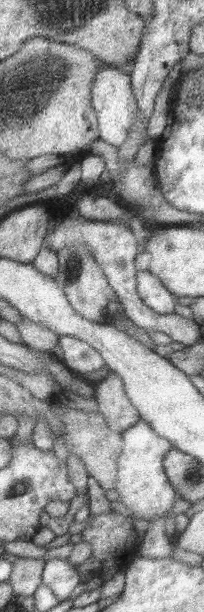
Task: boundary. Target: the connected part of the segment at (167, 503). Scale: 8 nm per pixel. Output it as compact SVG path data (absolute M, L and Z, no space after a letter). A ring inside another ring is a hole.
M142 418L141 422L125 432L126 446L120 459L118 490L121 502L139 519L166 518L182 498L165 468L166 457L174 450L174 441L159 436L153 425Z

